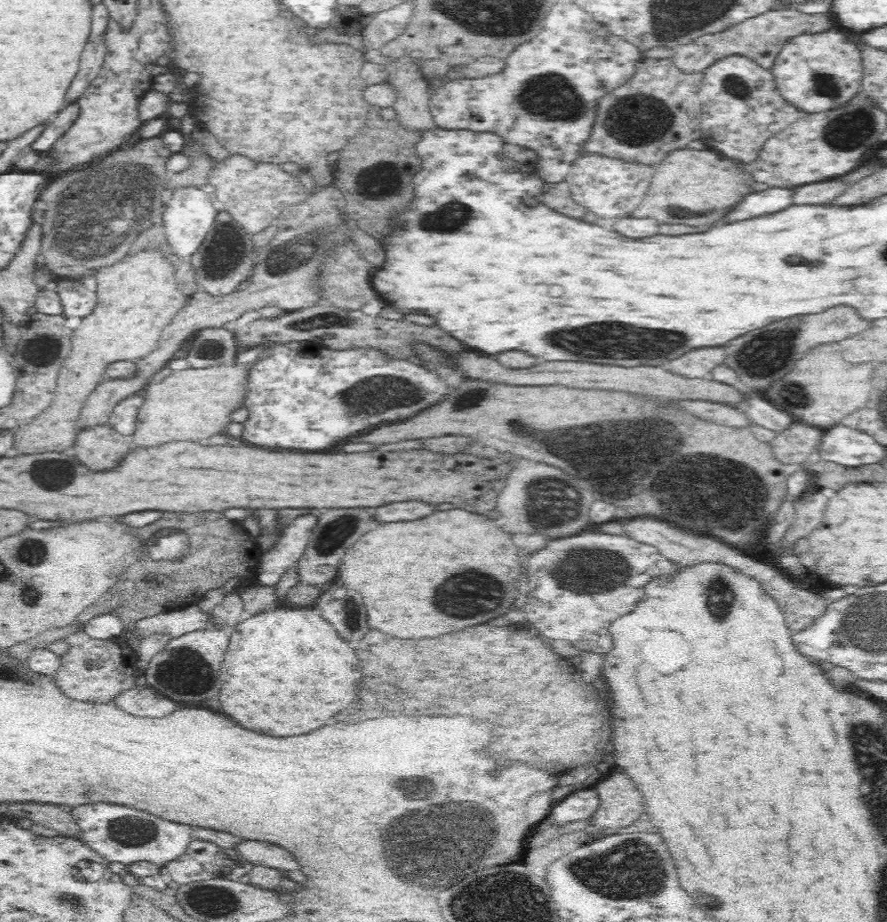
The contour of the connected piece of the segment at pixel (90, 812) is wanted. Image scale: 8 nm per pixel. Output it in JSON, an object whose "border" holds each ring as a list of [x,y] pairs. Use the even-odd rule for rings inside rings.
{"border":[[[84,804],[73,808],[70,813],[82,829],[80,840],[108,862],[129,865],[133,862],[148,861],[158,866],[167,866],[186,850],[186,844],[191,840],[190,826],[174,824],[153,814],[119,804]]]}

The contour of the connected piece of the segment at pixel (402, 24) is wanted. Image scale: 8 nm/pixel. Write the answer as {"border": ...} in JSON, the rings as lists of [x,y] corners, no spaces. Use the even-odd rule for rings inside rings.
{"border":[[[403,3],[374,16],[366,16],[366,26],[362,26],[362,39],[368,49],[385,50],[388,42],[396,36],[396,28],[405,30],[413,16],[413,3]]]}

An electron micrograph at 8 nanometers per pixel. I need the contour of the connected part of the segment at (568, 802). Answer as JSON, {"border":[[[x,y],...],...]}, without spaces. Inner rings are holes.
{"border":[[[593,787],[575,791],[554,803],[547,817],[554,825],[576,822],[590,816],[596,810],[598,801]]]}

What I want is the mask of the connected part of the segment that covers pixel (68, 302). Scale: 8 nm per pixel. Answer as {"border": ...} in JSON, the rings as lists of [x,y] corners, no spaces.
{"border":[[[55,279],[52,288],[60,297],[66,316],[82,318],[94,308],[96,293],[84,287],[79,280]]]}

